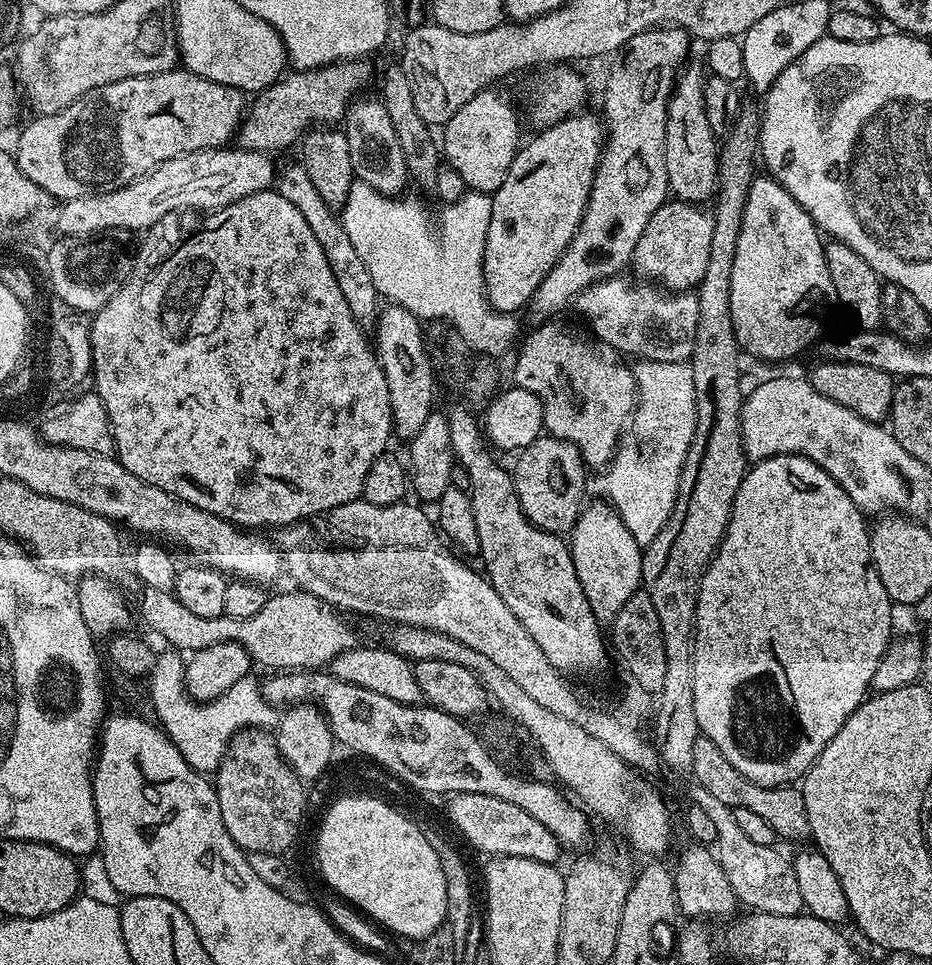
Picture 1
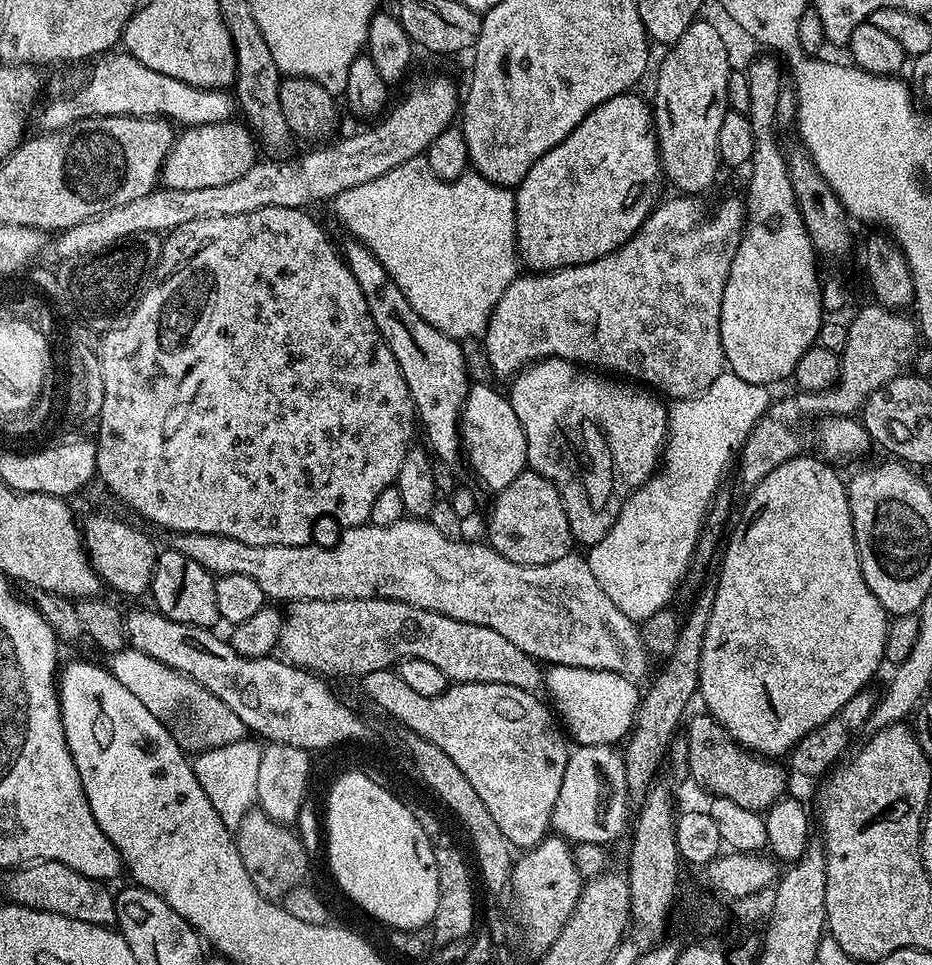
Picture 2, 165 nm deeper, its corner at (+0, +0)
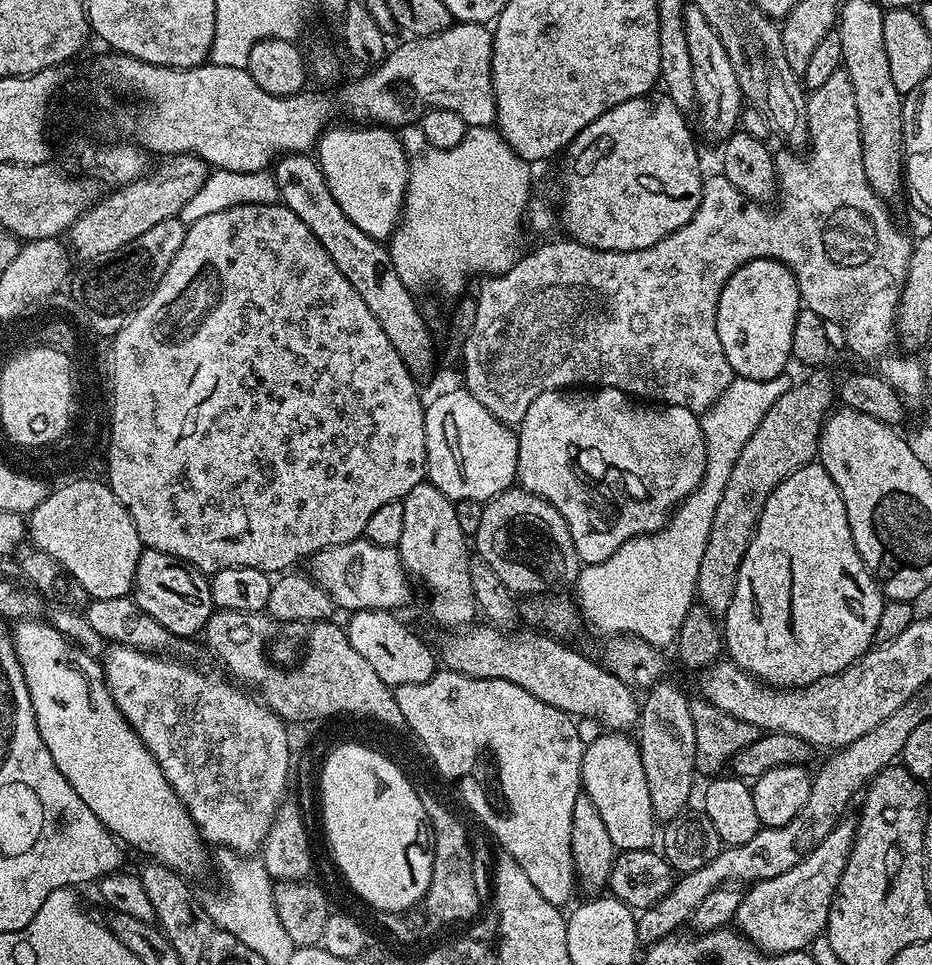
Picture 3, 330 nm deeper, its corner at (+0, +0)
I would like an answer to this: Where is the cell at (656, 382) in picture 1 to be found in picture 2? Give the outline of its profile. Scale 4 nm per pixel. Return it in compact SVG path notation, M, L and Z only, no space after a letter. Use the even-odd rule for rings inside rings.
M731 370L723 373L722 379L713 384L707 392L701 392L698 396L685 396L676 398L667 405L668 409L668 438L664 441L664 450L662 459L655 472L648 477L648 480L640 488L636 488L625 499L620 512L616 516L616 520L612 523L612 529L599 540L598 543L591 545L587 549L586 559L590 570L594 574L594 578L598 578L598 586L602 586L602 590L606 590L606 598L610 598L610 602L614 602L614 606L618 606L618 610L622 610L622 614L626 614L626 618L642 622L646 618L650 618L650 614L656 614L658 610L669 607L673 602L672 595L676 592L676 587L684 580L684 575L688 572L688 567L693 567L694 557L696 554L696 543L700 541L700 534L704 526L705 515L718 491L721 487L720 479L724 476L724 471L728 468L728 463L733 463L734 457L737 455L738 449L743 445L744 440L750 434L752 427L760 420L761 416L768 409L770 403L769 389L762 384L754 382L746 382L742 378L738 378L738 374L734 374Z

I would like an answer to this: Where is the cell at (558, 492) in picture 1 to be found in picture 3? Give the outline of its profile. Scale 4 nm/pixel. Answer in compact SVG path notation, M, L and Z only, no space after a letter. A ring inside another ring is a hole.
M513 486L498 494L484 504L482 522L478 525L478 534L474 537L475 551L502 578L509 592L519 594L521 597L531 598L541 594L556 594L564 587L575 585L576 577L580 575L581 563L578 550L574 550L574 538L570 538L568 523L542 498L530 494L524 488Z

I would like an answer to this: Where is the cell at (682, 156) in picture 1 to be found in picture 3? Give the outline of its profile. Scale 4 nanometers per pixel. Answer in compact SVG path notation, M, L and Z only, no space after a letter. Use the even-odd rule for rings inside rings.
M694 6L685 7L684 26L686 46L690 46L690 63L694 66L694 112L700 115L701 130L710 139L723 142L737 131L742 107L738 78L734 78L734 66L730 66L730 57L726 55L726 46L722 46L722 38L714 34L714 26L706 22L706 14L702 14L702 10Z

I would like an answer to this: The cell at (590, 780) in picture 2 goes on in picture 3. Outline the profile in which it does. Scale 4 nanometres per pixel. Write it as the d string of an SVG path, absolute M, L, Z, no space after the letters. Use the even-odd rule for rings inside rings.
M604 732L592 743L585 745L580 780L583 793L597 806L602 822L609 831L611 841L619 851L649 849L653 844L658 821L653 814L653 803L646 783L646 774L642 767L640 747L635 739L622 732Z

